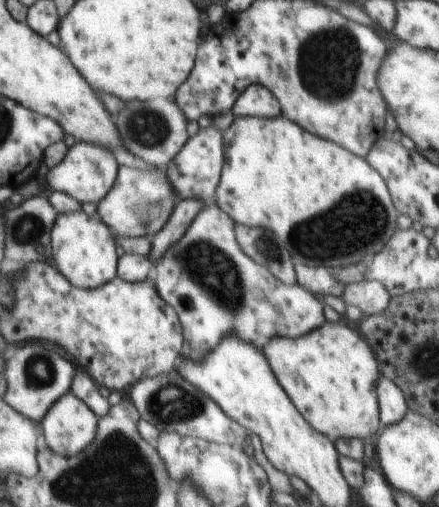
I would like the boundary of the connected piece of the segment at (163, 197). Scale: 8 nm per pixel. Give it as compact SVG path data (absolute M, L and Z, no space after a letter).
M131 162L121 164L117 180L102 200L97 203L101 221L111 230L113 237L151 237L172 215L178 198L168 182L165 168L136 167Z

